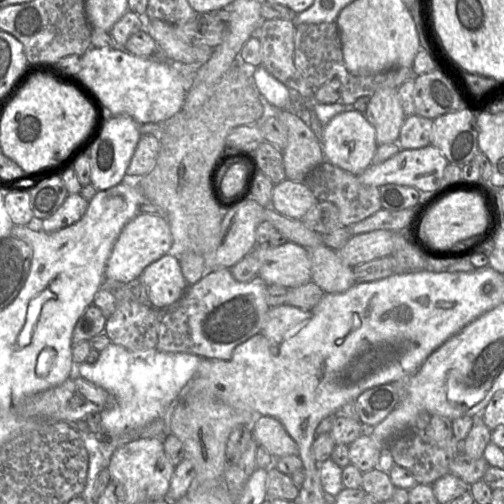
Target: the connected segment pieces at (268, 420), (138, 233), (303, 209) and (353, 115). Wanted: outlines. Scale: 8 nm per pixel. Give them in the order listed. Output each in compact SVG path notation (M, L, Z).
M258 416L252 425L253 438L274 459L297 455L298 446L283 425L270 416Z
M138 213L122 230L107 261L105 278L123 283L139 279L144 269L171 252L173 236L165 217L155 214Z
M285 178L274 185L271 207L284 216L302 220L317 201L304 181L292 181Z
M353 108L335 115L323 125L321 144L325 160L355 175L361 174L372 164L378 146L373 125L363 113Z

